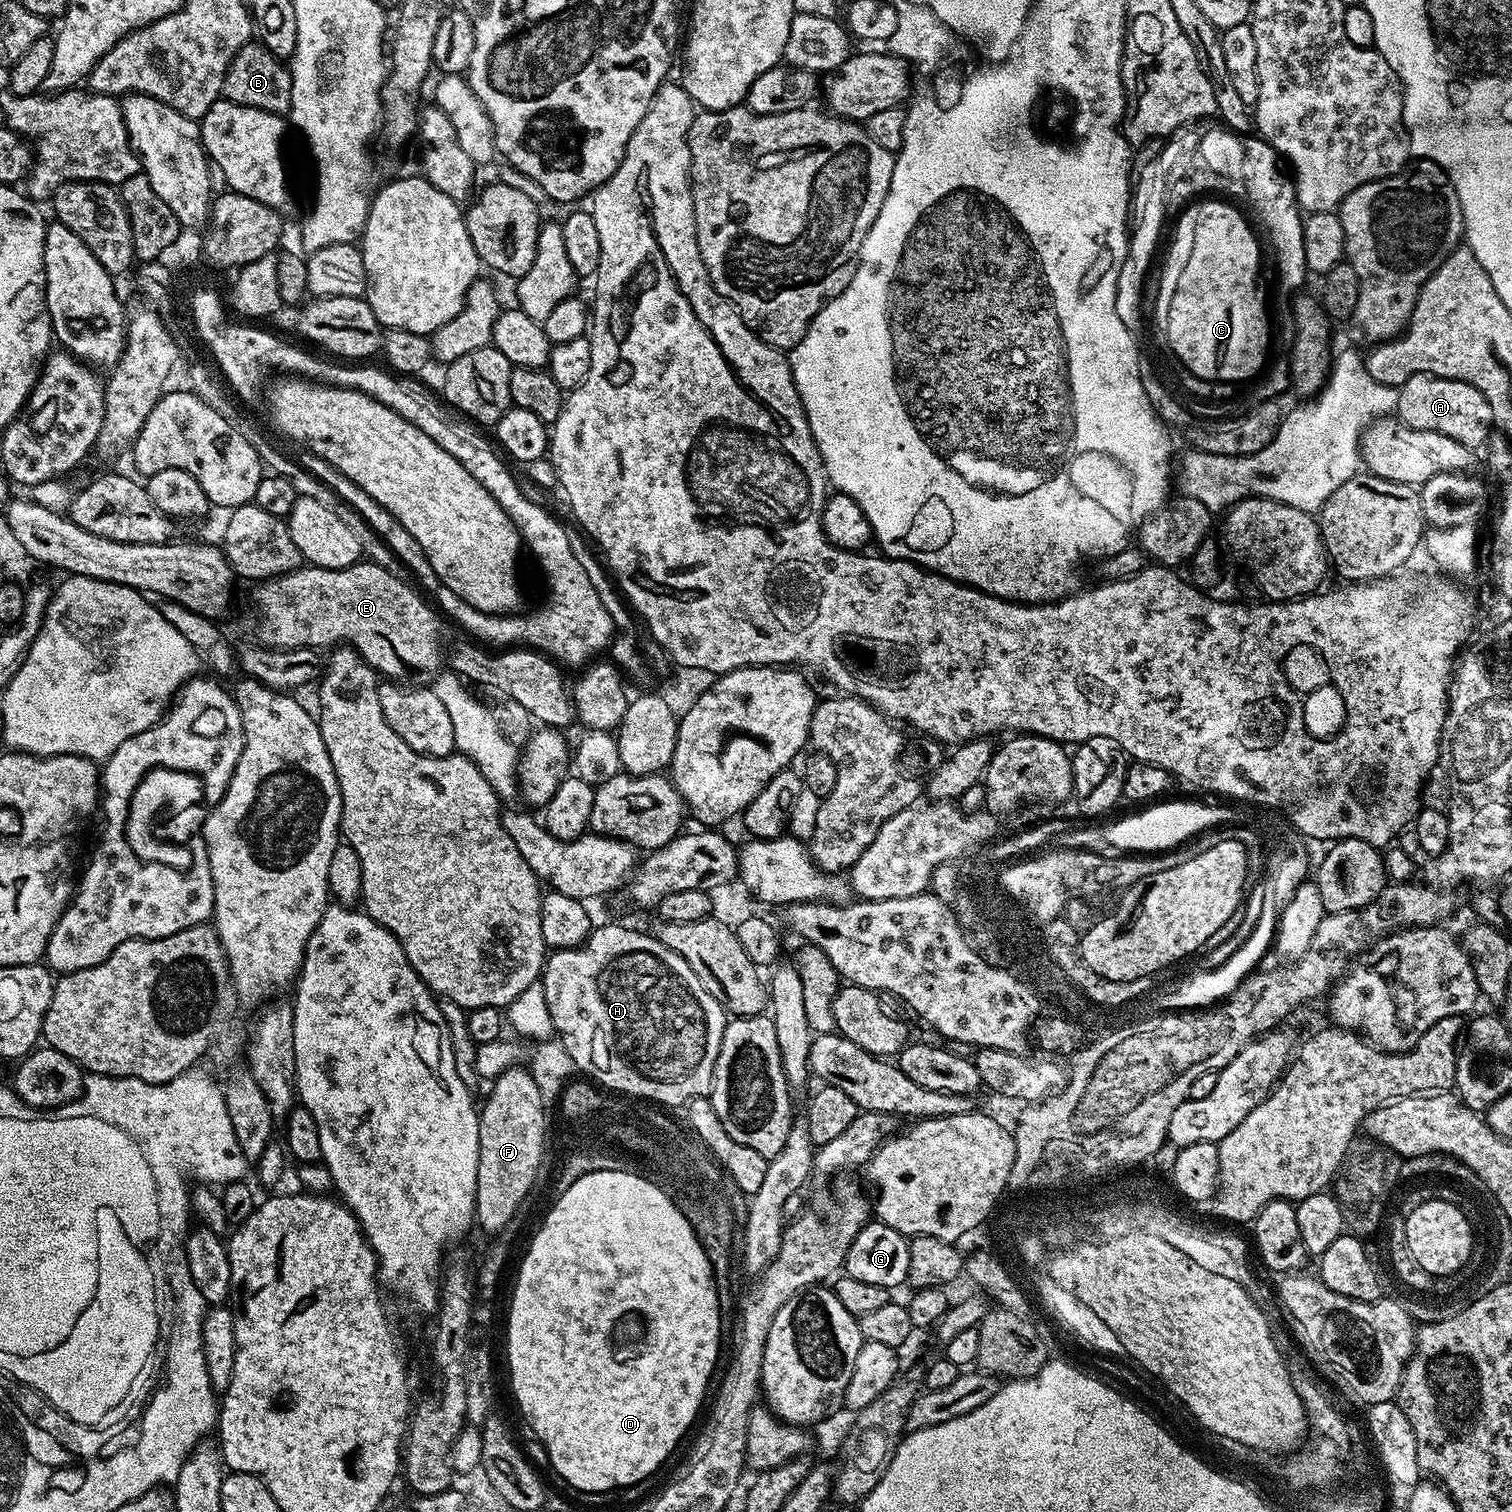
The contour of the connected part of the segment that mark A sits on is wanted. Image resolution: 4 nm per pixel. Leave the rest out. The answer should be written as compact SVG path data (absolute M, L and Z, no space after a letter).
M1423 372L1414 374L1414 378L1400 385L1399 390L1396 412L1399 419L1412 428L1446 434L1446 438L1454 438L1473 450L1479 449L1479 444L1486 443L1488 435L1494 432L1490 402L1472 384Z

